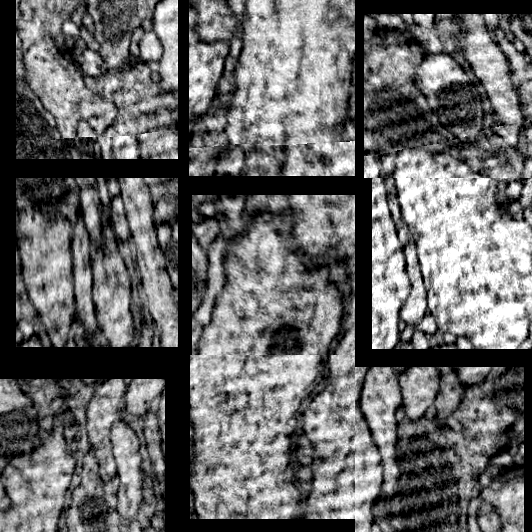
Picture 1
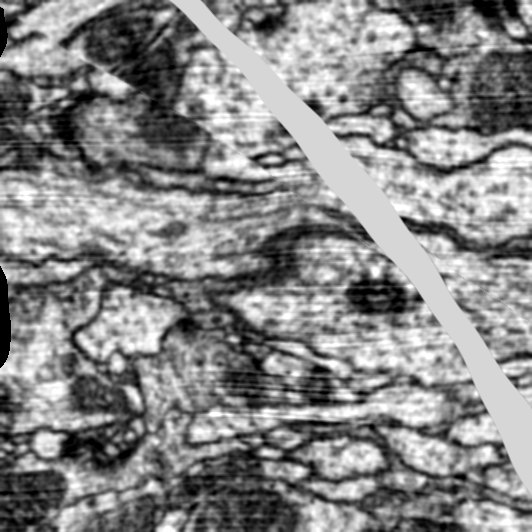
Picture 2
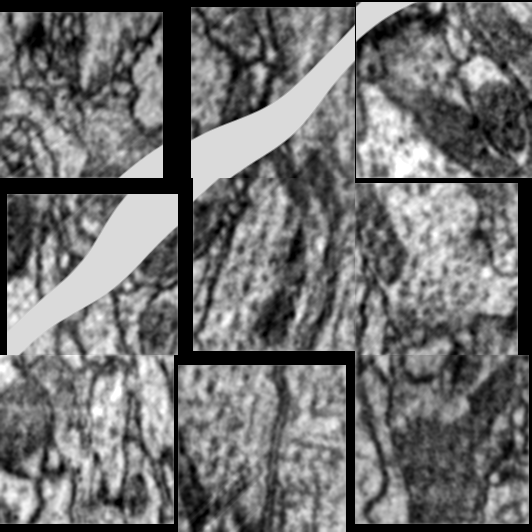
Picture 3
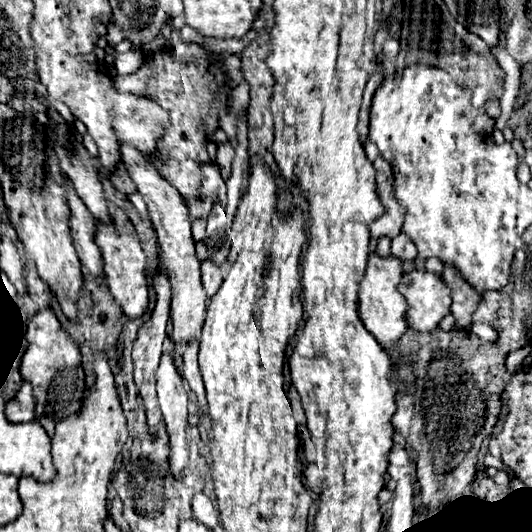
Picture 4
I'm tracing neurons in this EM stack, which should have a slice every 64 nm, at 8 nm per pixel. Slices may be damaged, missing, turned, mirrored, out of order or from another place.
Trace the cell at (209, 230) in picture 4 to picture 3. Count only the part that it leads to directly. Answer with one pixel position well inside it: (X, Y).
(167, 309)

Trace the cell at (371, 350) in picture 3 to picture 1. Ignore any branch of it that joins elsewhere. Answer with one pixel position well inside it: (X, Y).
(414, 309)

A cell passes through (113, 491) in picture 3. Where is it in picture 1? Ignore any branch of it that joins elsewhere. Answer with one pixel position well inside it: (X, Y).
(103, 412)

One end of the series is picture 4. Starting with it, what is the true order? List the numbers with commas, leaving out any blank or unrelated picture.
4, 1, 2, 3

